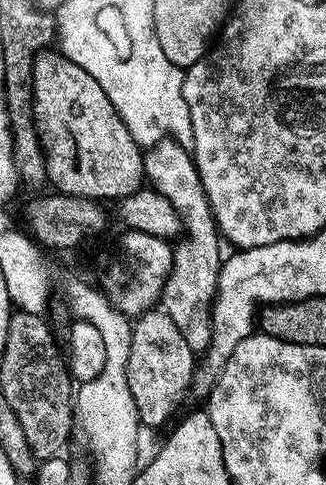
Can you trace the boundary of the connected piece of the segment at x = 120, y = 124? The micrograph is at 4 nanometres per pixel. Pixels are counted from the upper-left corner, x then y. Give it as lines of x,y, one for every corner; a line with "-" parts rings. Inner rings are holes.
60,50
39,52
32,63
32,118
40,137
42,155
46,161
46,176
57,184
66,196
86,196
97,202
106,202
110,196
123,198
136,192
145,183
144,152
130,134
126,122
114,110
106,90
65,56

